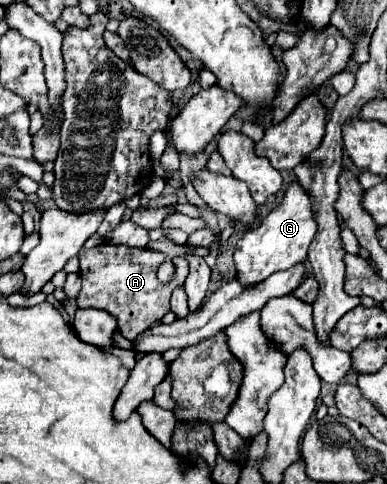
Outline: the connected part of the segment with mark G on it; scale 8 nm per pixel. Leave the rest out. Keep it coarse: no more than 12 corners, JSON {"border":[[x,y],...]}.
{"border":[[293,182],[233,250],[237,280],[255,286],[307,258],[317,224]]}

